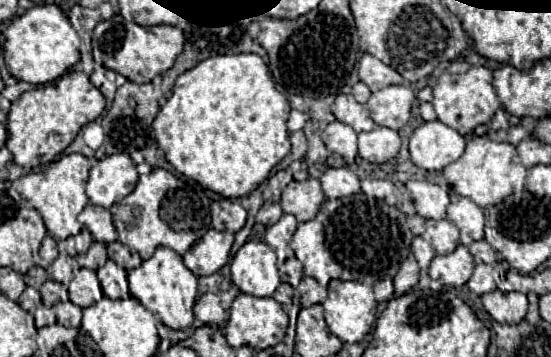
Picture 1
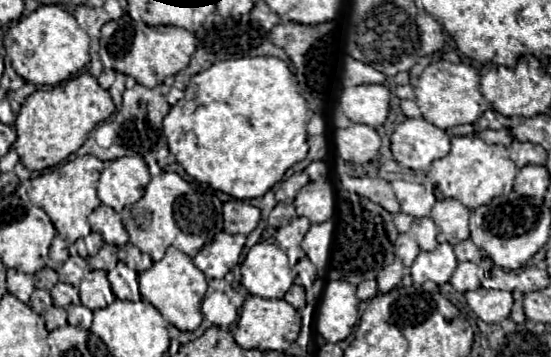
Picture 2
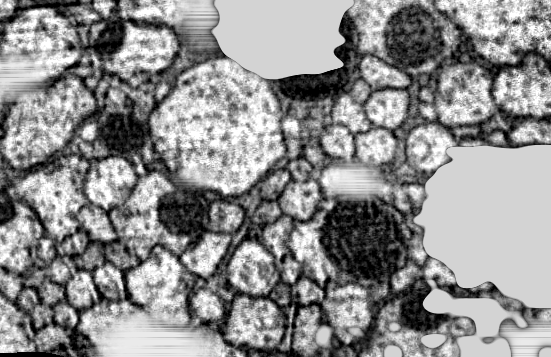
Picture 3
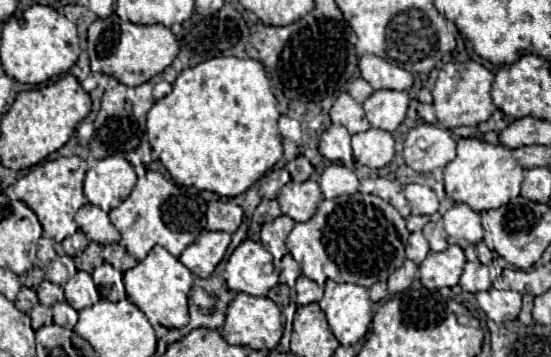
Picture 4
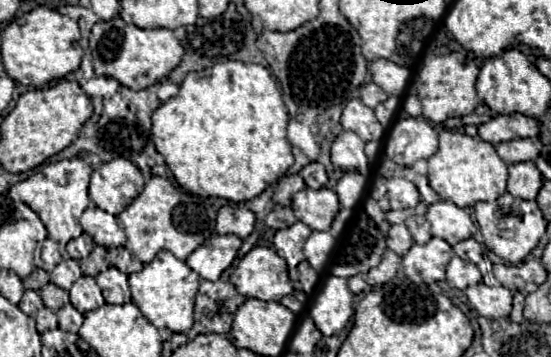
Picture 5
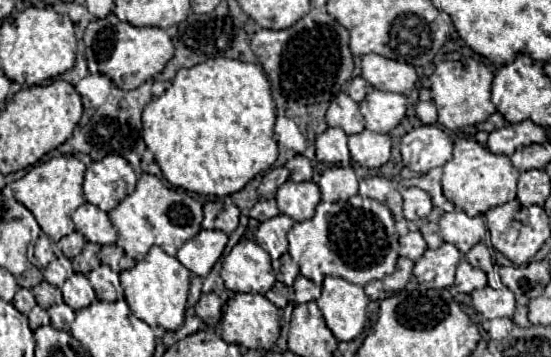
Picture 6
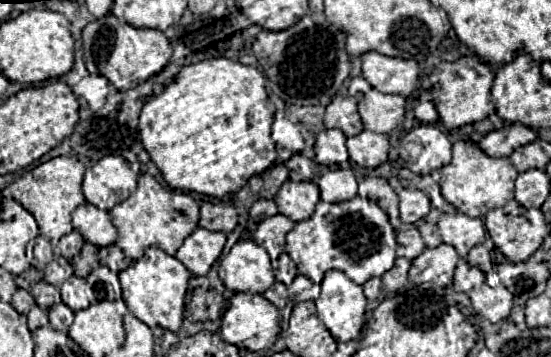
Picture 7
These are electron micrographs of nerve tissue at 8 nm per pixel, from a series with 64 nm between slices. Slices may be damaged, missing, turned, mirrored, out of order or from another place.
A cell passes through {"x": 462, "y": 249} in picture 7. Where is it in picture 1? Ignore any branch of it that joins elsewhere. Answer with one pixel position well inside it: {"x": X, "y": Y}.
{"x": 465, "y": 214}

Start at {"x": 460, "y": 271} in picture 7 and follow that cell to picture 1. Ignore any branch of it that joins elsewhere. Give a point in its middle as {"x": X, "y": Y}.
{"x": 482, "y": 283}

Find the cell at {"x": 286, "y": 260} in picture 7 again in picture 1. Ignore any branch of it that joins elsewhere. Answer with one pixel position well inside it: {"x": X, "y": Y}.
{"x": 294, "y": 275}

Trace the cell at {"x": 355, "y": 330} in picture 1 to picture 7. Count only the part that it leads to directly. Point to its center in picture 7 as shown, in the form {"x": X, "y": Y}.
{"x": 342, "y": 305}

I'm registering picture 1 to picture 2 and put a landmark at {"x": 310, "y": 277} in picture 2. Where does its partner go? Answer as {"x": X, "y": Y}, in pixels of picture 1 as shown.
{"x": 296, "y": 275}

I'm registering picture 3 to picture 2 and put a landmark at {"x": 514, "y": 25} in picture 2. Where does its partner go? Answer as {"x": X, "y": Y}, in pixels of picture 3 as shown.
{"x": 529, "y": 27}

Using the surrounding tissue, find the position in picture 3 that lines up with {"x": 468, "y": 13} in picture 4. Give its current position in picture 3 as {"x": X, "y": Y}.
{"x": 468, "y": 13}

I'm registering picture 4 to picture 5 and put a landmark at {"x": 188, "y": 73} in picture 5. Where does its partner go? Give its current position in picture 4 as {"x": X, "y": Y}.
{"x": 181, "y": 70}

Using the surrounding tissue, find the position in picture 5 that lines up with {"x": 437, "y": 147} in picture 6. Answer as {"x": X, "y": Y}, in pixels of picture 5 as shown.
{"x": 421, "y": 140}

